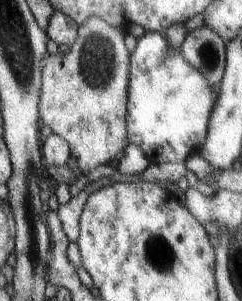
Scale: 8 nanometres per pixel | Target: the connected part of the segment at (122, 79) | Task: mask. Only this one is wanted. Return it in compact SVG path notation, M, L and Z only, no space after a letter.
M91 18L78 26L76 40L66 55L52 54L45 62L44 76L41 76L40 122L51 128L54 135L61 136L83 172L92 171L100 165L114 164L121 157L121 152L125 152L128 144L124 121L129 56L123 46L121 32L99 18Z

